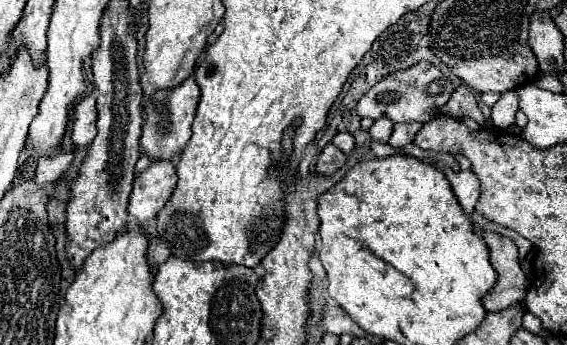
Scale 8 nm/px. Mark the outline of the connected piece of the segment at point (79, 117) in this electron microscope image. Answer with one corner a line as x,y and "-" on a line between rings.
88,95
74,107
72,141
74,145
88,147
96,137
96,97

